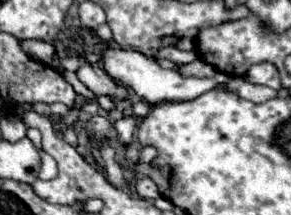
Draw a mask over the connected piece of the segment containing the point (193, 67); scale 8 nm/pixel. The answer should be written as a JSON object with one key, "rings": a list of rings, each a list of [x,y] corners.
{"rings":[[[197,57],[193,63],[181,65],[181,67],[179,67],[179,73],[181,73],[183,77],[213,77],[217,71],[215,71],[209,63],[205,63],[203,59]]]}

